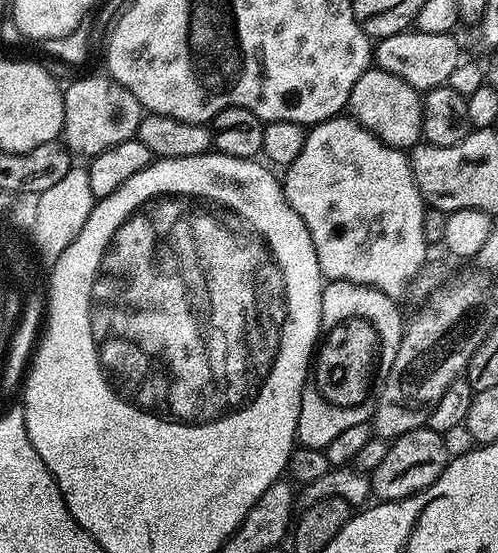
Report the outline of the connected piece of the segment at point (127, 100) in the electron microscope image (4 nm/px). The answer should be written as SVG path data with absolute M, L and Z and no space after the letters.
M108 74L85 75L63 91L65 130L63 142L74 156L92 157L136 136L143 114L141 103L123 85L116 83Z

